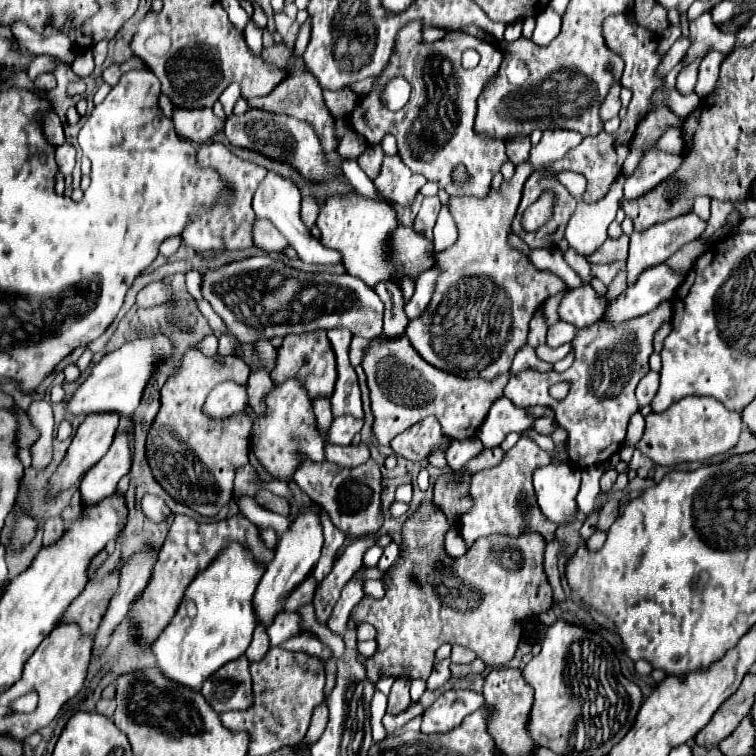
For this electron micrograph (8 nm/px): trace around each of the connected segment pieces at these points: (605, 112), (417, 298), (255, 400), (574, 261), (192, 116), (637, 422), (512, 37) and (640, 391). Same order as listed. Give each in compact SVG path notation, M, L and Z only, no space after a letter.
M615 82L607 94L607 98L603 100L601 104L601 120L609 120L609 118L615 118L621 110L621 100L619 100L619 90L621 90L621 84Z
M427 270L427 272L423 272L419 276L417 286L415 286L415 292L413 292L411 300L405 304L407 318L417 318L425 310L425 306L429 304L431 296L433 296L435 280L437 280L437 272L435 270Z
M265 366L251 370L249 382L247 382L247 392L249 392L251 406L255 410L261 410L261 398L265 398L265 394L269 394L269 386L273 386L273 380Z
M573 248L567 250L565 254L565 262L579 274L579 278L583 280L583 284L591 284L591 274L589 274L589 262L583 256L577 256L573 252Z
M211 108L205 110L177 110L173 114L175 126L179 126L179 136L195 140L195 142L205 142L213 138L215 132L223 128L223 120L217 118Z
M637 410L633 416L631 416L631 422L629 422L629 430L627 430L627 440L625 444L627 446L635 446L635 442L641 438L645 430L645 420L643 420L643 414Z
M523 20L507 25L504 32L504 41L512 42L520 38L522 35L522 28Z
M649 372L649 374L645 374L645 378L641 378L641 382L637 384L637 400L639 400L641 408L651 404L657 388L659 388L659 374L657 372Z

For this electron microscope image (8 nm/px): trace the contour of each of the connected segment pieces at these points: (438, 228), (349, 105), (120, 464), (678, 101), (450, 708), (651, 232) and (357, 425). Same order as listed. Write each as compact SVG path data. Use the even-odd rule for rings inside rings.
M447 206L441 208L439 212L439 218L437 218L437 224L433 228L433 246L437 250L445 250L449 244L453 244L457 238L457 226L447 210Z
M347 86L341 90L335 90L335 92L325 90L323 98L325 98L325 104L333 116L347 116L357 106L357 102L361 102L361 94L353 92Z
M119 434L115 436L109 452L83 476L79 486L81 506L91 508L97 502L113 496L117 490L117 482L129 472L129 468L129 438L125 434Z
M677 90L671 92L669 98L669 106L677 116L689 116L699 104L699 96L697 94L689 94L689 96L681 96Z
M447 690L423 714L421 732L449 732L457 728L465 716L483 706L483 698L473 690Z
M689 212L689 214L685 214L685 216L677 216L677 218L673 218L673 220L655 224L655 226L651 226L651 228L645 230L645 232L633 232L633 234L631 234L631 246L629 246L629 260L627 260L627 264L629 264L627 282L633 284L643 270L647 270L649 266L655 266L655 264L665 262L665 260L667 260L669 256L673 256L683 244L697 240L703 230L705 230L705 222L703 222L695 212Z
M351 416L335 418L331 424L331 430L329 430L329 442L339 444L339 446L349 446L353 436L361 430L361 426L363 426L363 422L355 420Z

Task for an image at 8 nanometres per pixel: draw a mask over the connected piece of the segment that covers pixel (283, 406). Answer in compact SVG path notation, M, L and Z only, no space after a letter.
M287 380L283 384L277 384L277 388L267 398L267 416L257 418L251 436L255 438L257 458L279 480L291 480L295 468L303 458L309 458L313 462L325 460L325 450L323 450L325 440L317 430L315 414L307 398L307 392L297 380Z

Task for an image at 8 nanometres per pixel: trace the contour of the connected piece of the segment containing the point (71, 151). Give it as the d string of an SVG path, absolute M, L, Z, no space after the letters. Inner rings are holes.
M61 144L57 146L57 154L55 154L55 160L59 164L59 170L67 176L73 172L73 166L75 166L75 148L71 144Z

